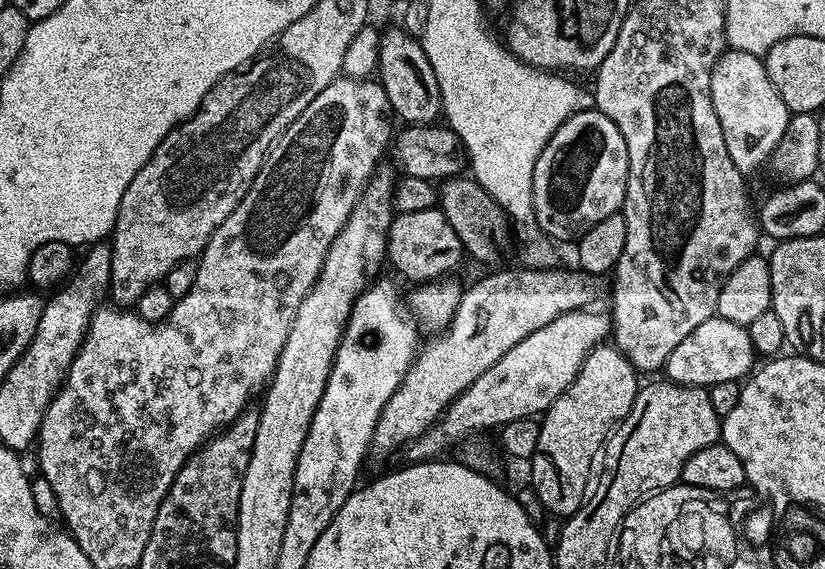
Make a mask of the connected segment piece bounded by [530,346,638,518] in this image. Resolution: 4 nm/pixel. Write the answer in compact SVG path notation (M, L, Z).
M598 346L582 362L572 385L543 413L538 446L530 461L530 487L540 499L543 511L567 518L586 503L608 437L634 406L636 379L636 370L615 346Z

